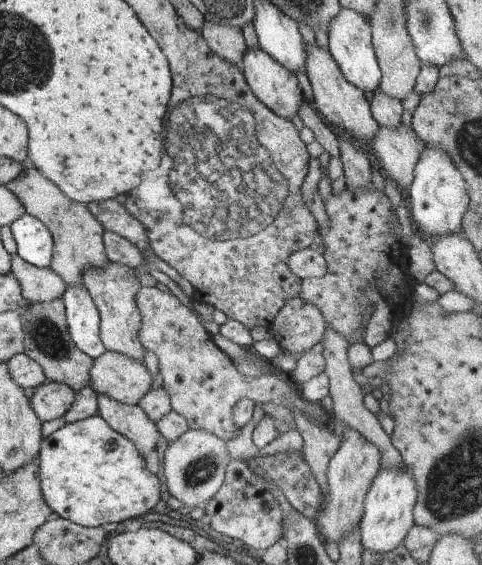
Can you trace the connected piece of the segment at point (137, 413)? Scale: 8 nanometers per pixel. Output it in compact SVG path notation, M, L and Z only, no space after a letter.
M98 394L98 415L110 428L132 440L138 452L146 457L161 443L158 427L139 405L118 402L106 394Z

